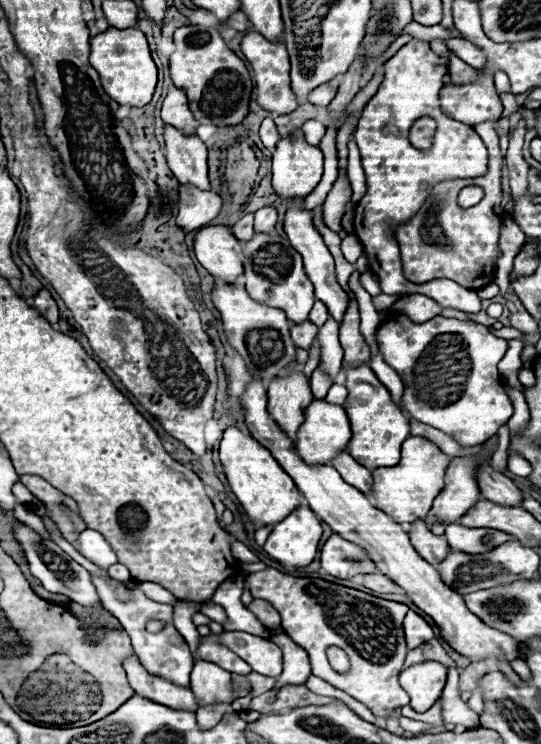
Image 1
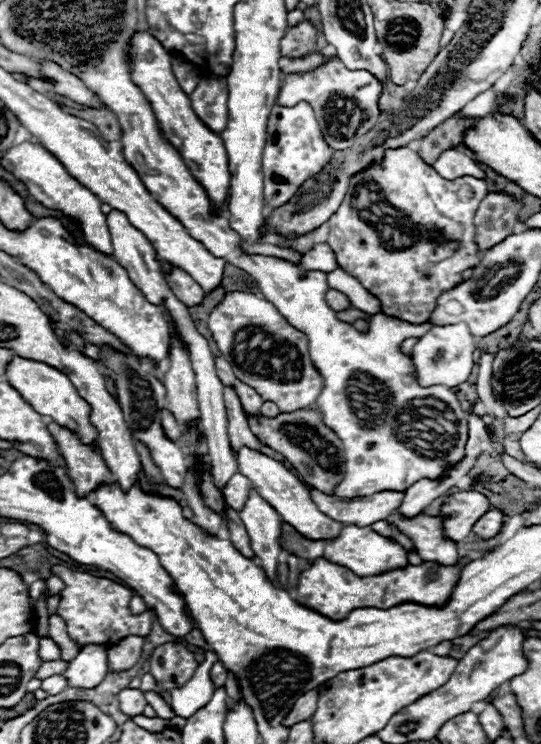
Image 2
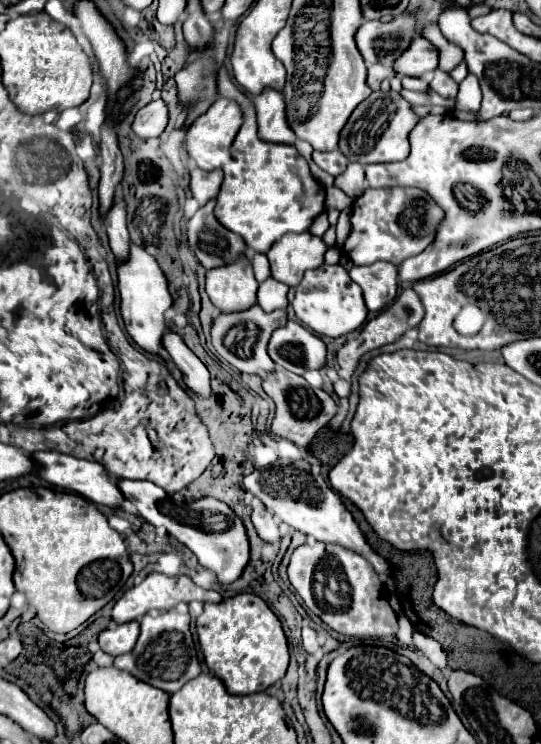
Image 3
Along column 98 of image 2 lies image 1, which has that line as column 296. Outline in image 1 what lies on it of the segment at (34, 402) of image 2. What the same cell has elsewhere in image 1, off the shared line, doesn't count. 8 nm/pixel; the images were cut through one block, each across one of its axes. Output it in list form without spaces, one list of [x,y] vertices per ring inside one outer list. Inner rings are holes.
[[[314,400],[308,406],[306,420],[300,426],[300,430],[298,430],[298,446],[296,446],[296,450],[298,450],[298,454],[302,456],[302,460],[306,464],[332,466],[332,460],[336,458],[336,454],[346,452],[350,438],[352,438],[350,422],[348,422],[348,416],[346,416],[344,408],[328,404],[324,400]]]

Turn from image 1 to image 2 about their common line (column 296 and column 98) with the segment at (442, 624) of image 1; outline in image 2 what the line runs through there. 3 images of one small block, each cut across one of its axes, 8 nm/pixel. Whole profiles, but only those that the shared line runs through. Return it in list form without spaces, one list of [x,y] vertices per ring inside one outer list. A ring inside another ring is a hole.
[[[50,422],[48,432],[56,440],[56,446],[66,462],[68,476],[74,482],[78,496],[88,496],[98,486],[110,484],[114,480],[102,456],[94,452],[94,448],[84,446],[70,430],[58,426],[56,422]]]

